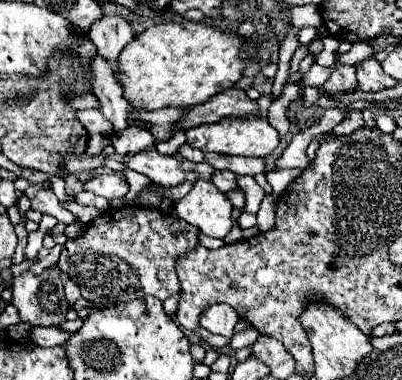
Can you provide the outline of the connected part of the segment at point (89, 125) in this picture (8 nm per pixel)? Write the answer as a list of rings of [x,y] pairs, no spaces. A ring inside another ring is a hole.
[[[81,109],[77,111],[77,119],[81,121],[81,125],[87,129],[87,133],[101,133],[101,135],[111,135],[113,133],[113,125],[109,119],[105,119],[105,115],[101,115],[99,109]]]

